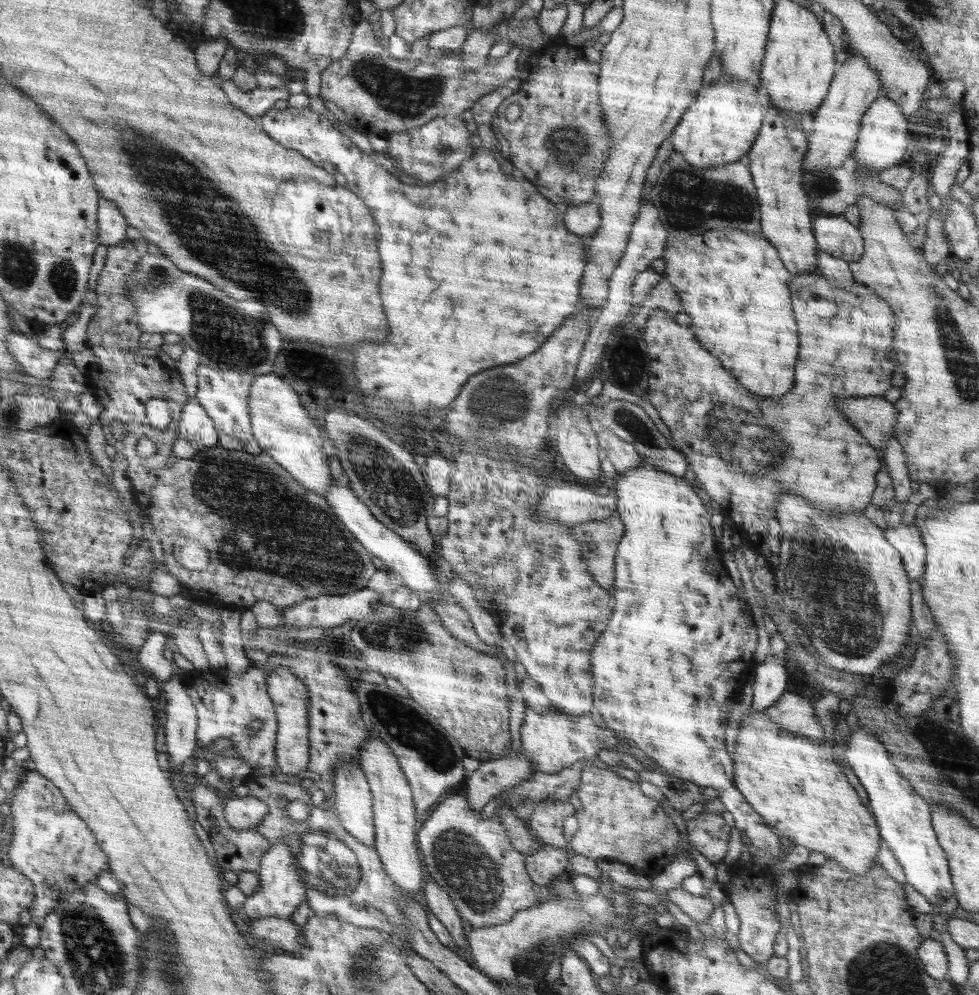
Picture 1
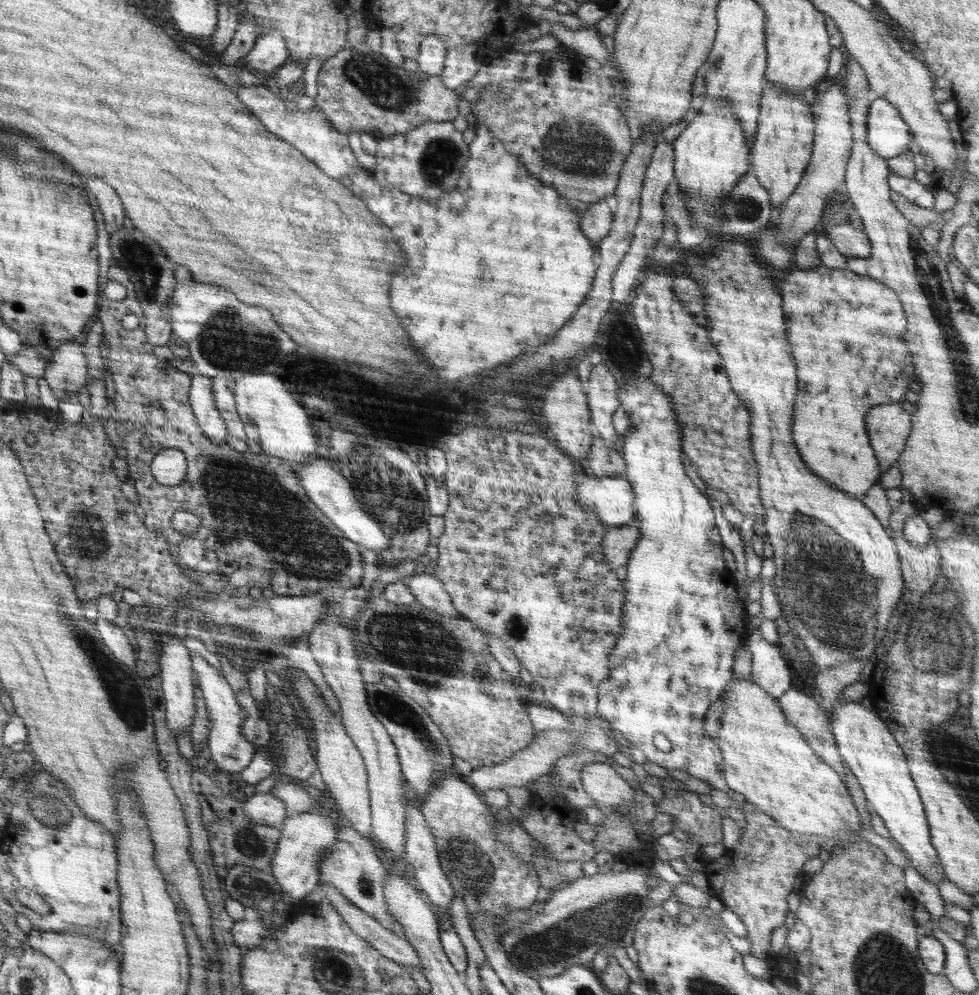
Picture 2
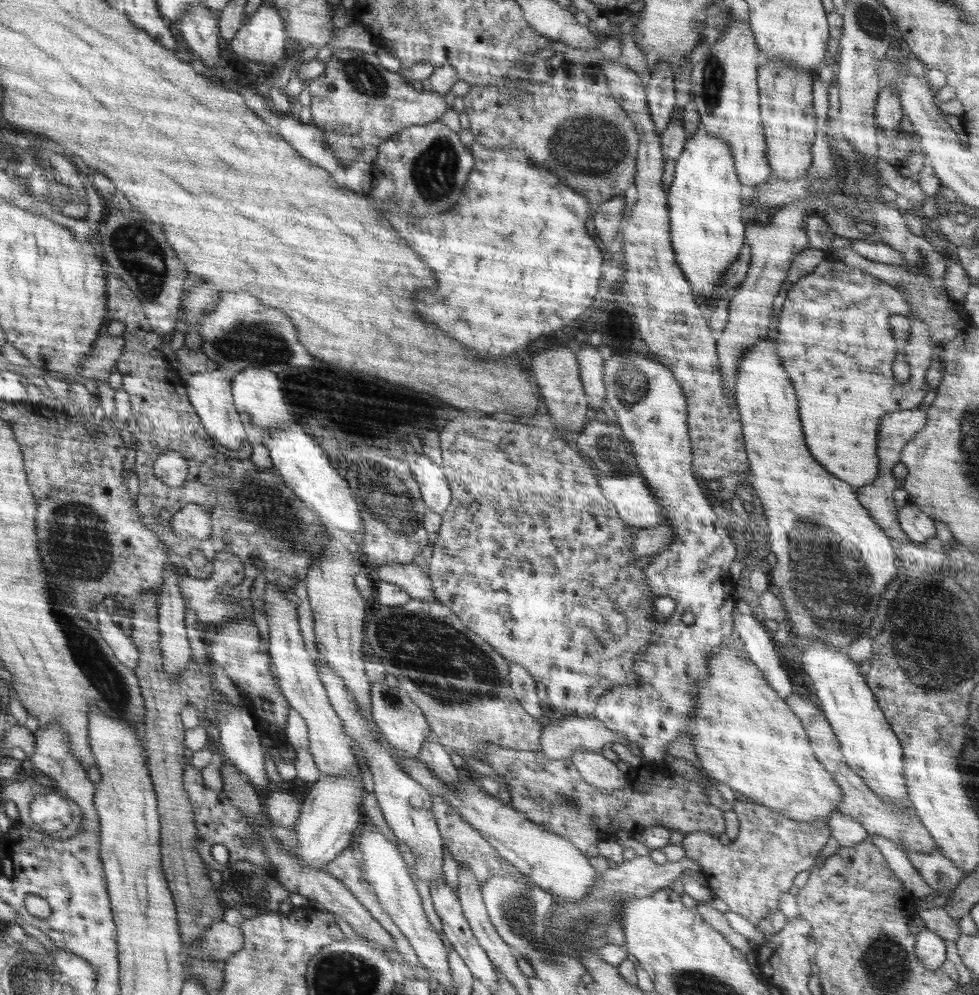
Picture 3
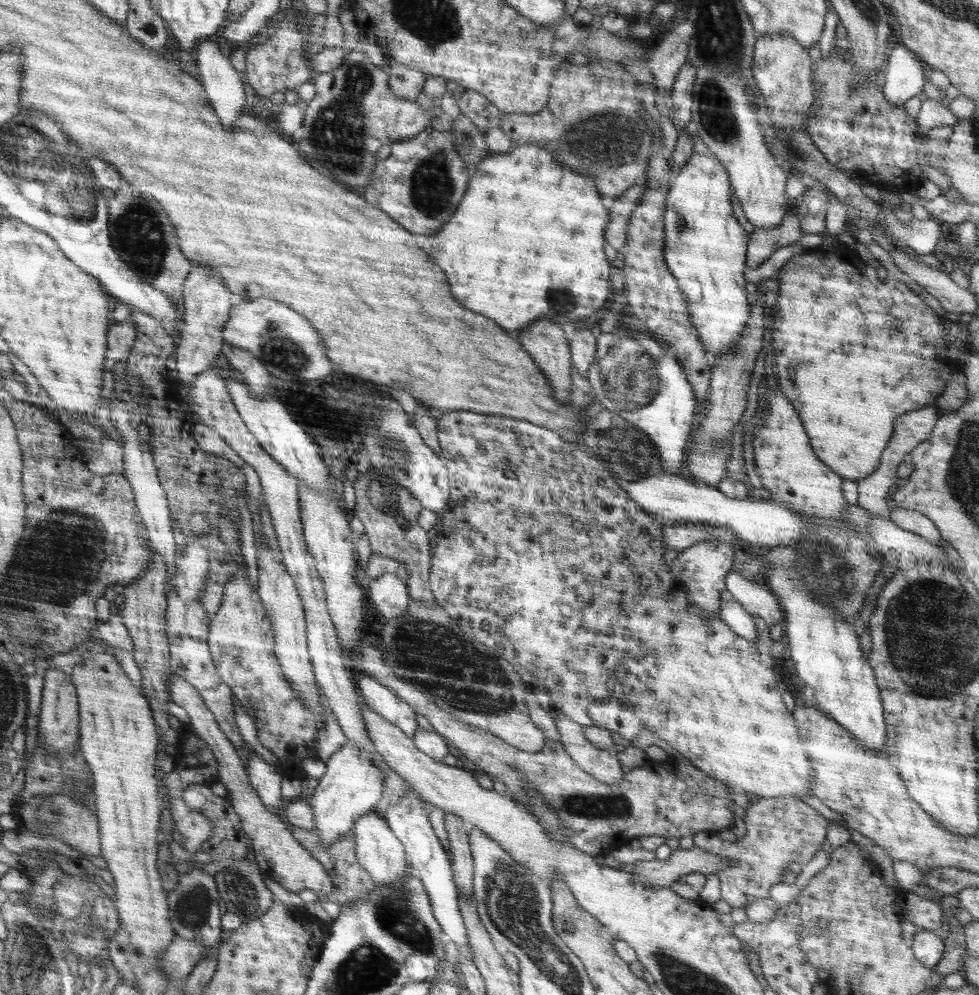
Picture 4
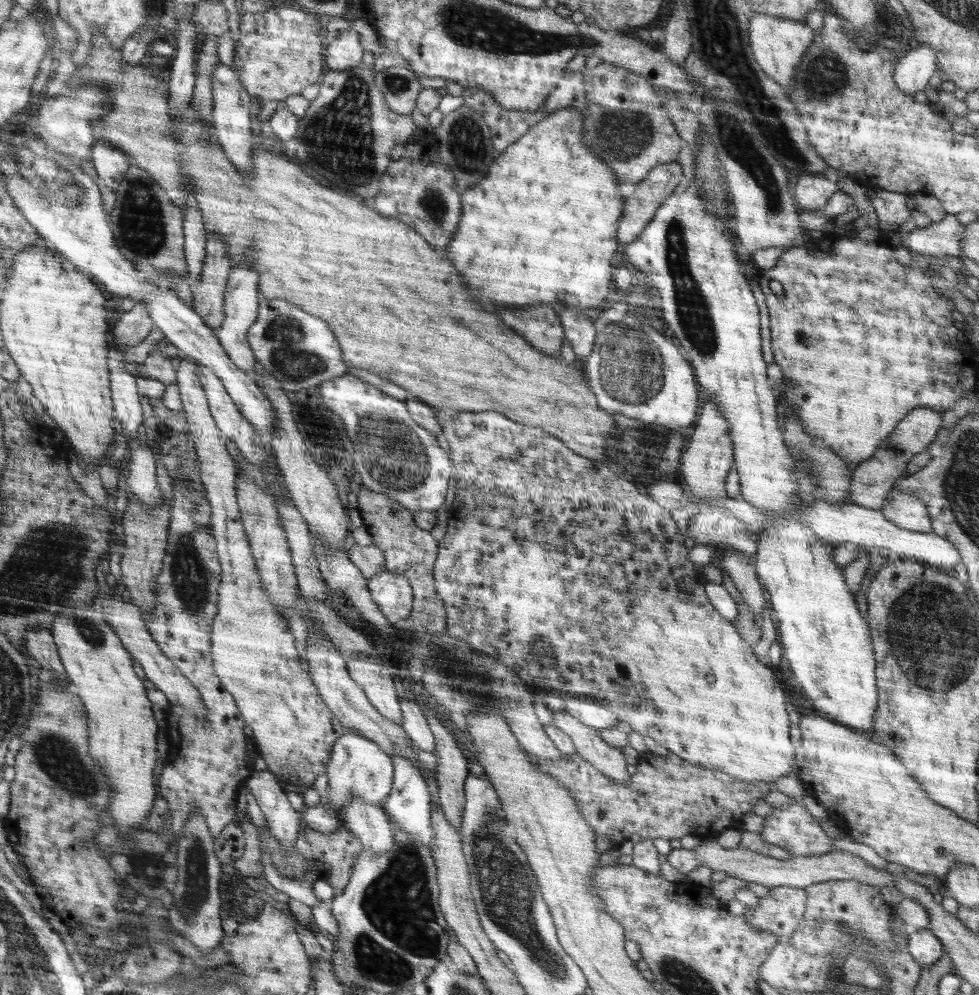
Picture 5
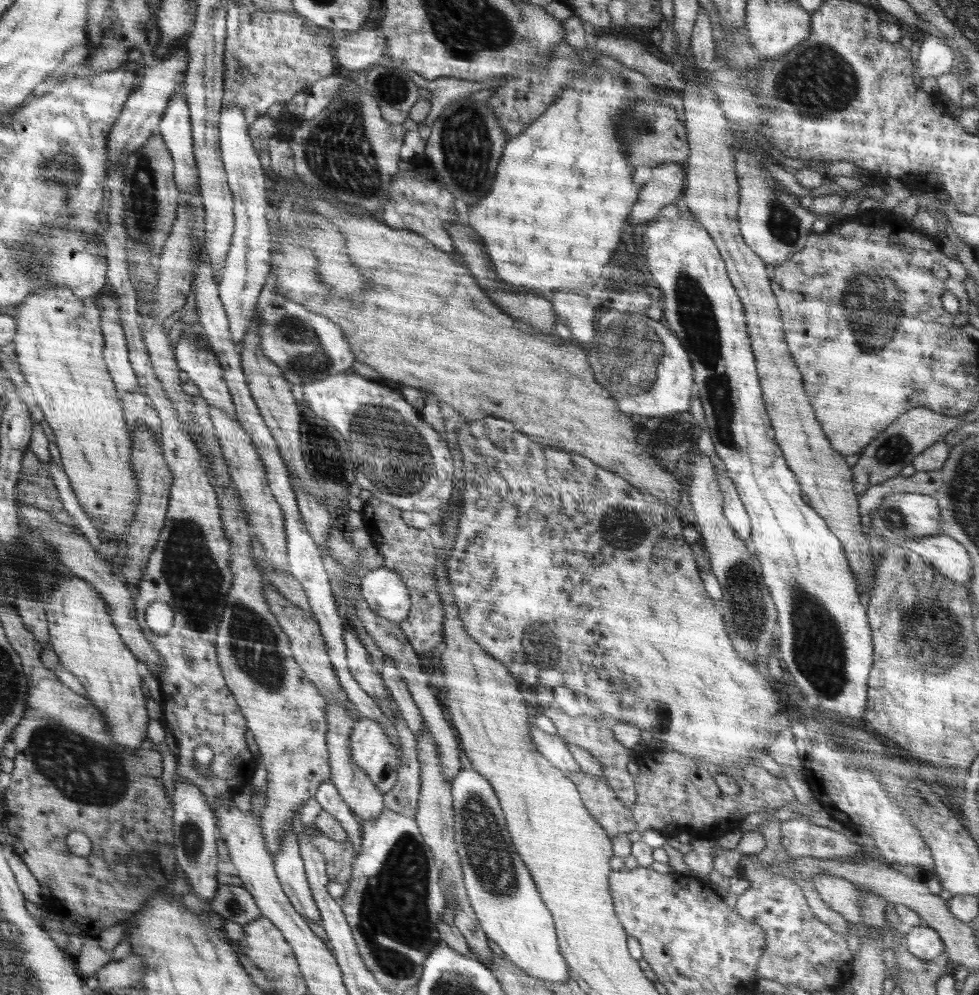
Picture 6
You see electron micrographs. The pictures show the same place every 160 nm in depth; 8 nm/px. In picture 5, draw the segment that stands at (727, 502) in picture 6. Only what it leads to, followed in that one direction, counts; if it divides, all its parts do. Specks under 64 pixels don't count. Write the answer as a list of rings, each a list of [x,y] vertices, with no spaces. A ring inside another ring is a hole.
[[[724,509],[692,515],[688,527],[682,531],[690,543],[704,543],[718,548],[726,545],[747,555],[757,551],[757,541],[745,524]]]

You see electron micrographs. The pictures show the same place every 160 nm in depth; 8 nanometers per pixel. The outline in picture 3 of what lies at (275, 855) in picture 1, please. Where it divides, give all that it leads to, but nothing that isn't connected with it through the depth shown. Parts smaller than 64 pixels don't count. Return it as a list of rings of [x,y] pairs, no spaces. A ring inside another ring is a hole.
[[[319,777],[314,788],[301,804],[300,816],[294,830],[297,834],[297,846],[292,852],[311,867],[325,870],[345,850],[352,840],[352,832],[358,826],[360,806],[364,798],[363,779],[358,777]]]

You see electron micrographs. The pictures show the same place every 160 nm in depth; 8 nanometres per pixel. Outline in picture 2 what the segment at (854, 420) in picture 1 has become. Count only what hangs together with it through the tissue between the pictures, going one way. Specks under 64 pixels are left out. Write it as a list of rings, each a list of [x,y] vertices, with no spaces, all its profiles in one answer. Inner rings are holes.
[[[882,404],[870,409],[870,414],[866,416],[866,424],[868,424],[868,430],[870,430],[868,432],[870,446],[875,452],[880,470],[882,473],[888,472],[889,468],[897,464],[911,433],[911,414],[902,409],[900,404]]]

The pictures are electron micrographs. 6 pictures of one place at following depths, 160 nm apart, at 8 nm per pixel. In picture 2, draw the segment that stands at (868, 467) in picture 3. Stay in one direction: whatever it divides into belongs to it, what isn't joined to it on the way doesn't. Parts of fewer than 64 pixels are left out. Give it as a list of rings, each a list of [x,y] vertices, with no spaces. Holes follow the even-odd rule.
[[[818,265],[808,270],[790,270],[782,281],[779,281],[779,289],[783,300],[782,309],[785,316],[786,340],[789,341],[793,348],[793,359],[797,366],[797,393],[794,403],[794,444],[804,460],[804,464],[820,478],[824,478],[828,483],[838,487],[840,491],[844,491],[853,498],[860,499],[870,490],[874,488],[874,483],[880,478],[882,472],[879,462],[875,457],[875,452],[870,446],[868,432],[866,432],[866,412],[874,406],[882,404],[900,404],[903,402],[904,394],[909,389],[915,388],[915,382],[918,378],[915,373],[915,366],[912,360],[912,354],[907,347],[904,335],[907,327],[906,315],[901,306],[899,296],[895,294],[892,288],[887,287],[883,282],[860,276],[850,269],[840,267],[829,267],[826,265]]]

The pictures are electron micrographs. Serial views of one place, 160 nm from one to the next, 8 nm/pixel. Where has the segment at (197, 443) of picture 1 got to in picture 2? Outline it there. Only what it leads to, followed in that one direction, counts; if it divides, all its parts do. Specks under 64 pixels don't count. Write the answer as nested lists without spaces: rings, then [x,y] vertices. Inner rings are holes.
[[[196,375],[192,379],[193,387],[188,393],[189,403],[192,405],[199,427],[203,430],[204,436],[209,437],[214,443],[226,445],[229,429],[221,412],[217,409],[211,377]],[[162,448],[150,463],[150,471],[156,482],[164,486],[176,486],[187,473],[186,455],[177,448]]]

